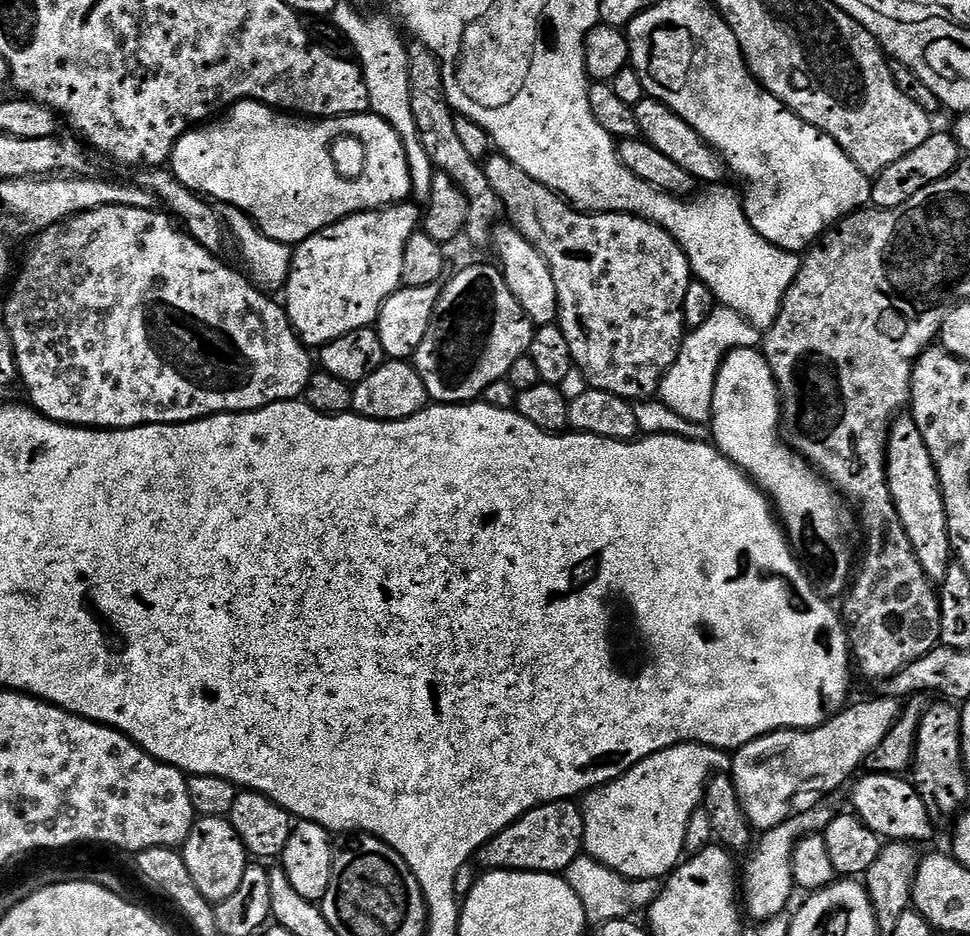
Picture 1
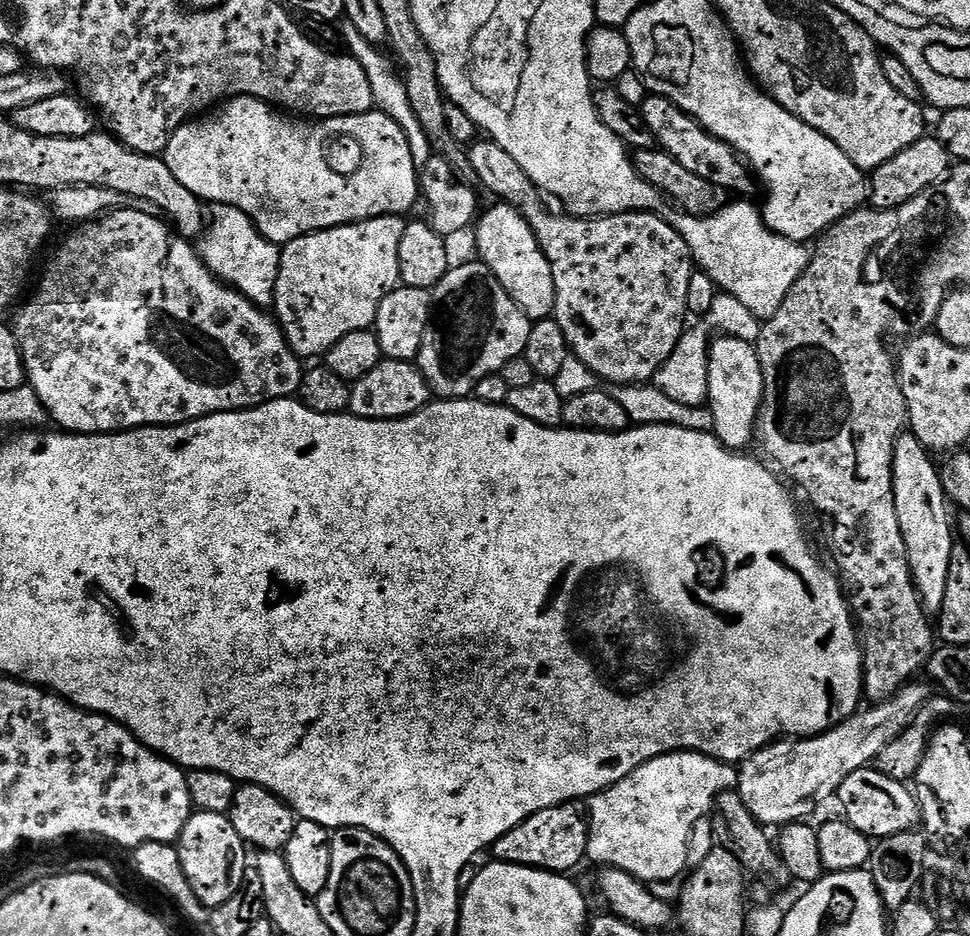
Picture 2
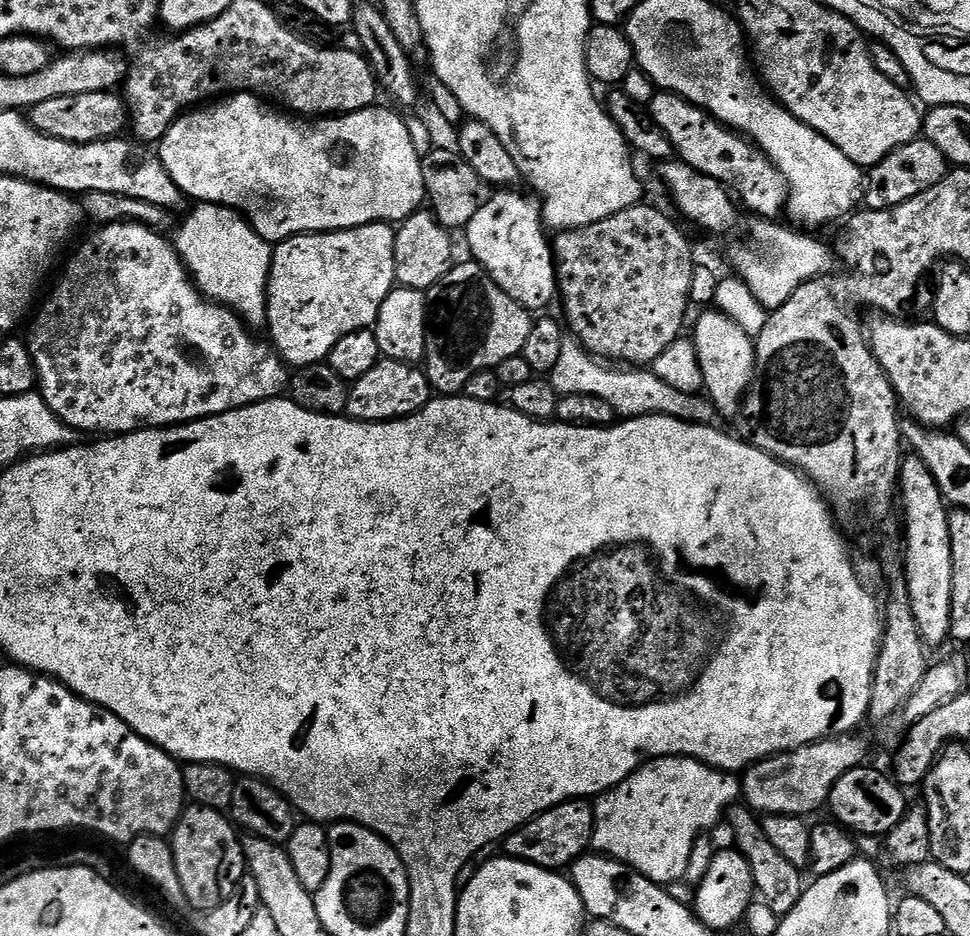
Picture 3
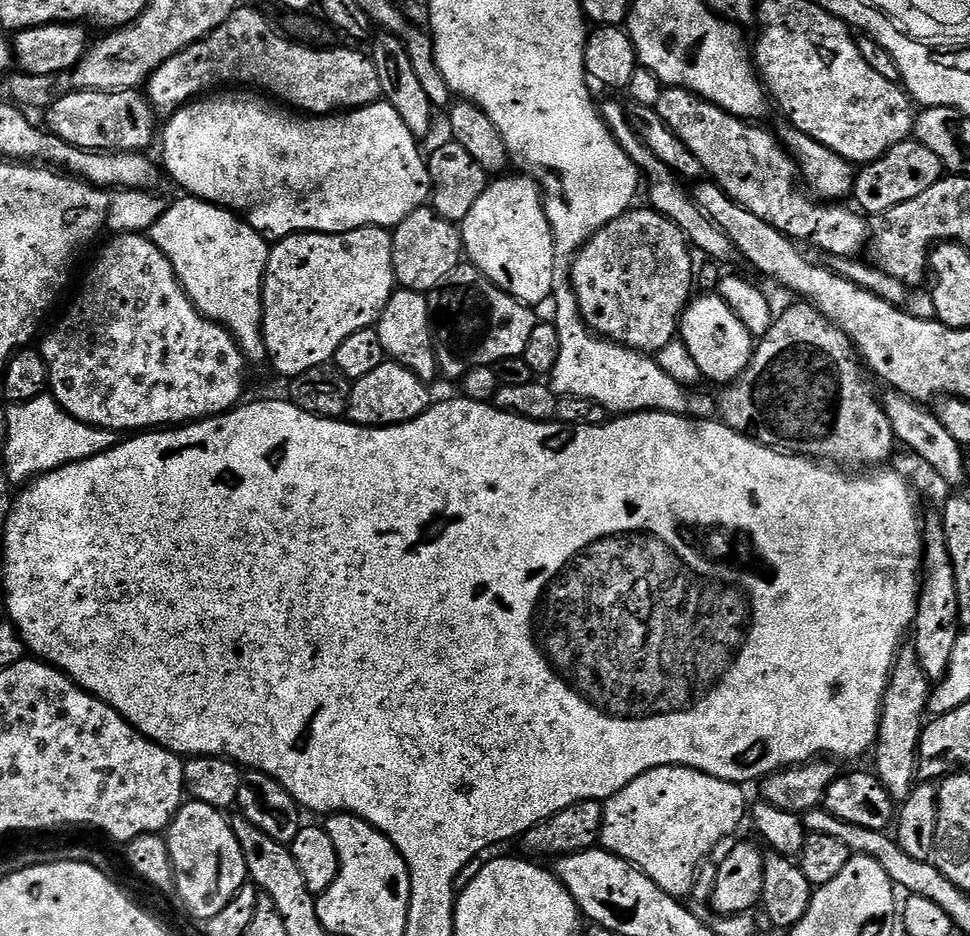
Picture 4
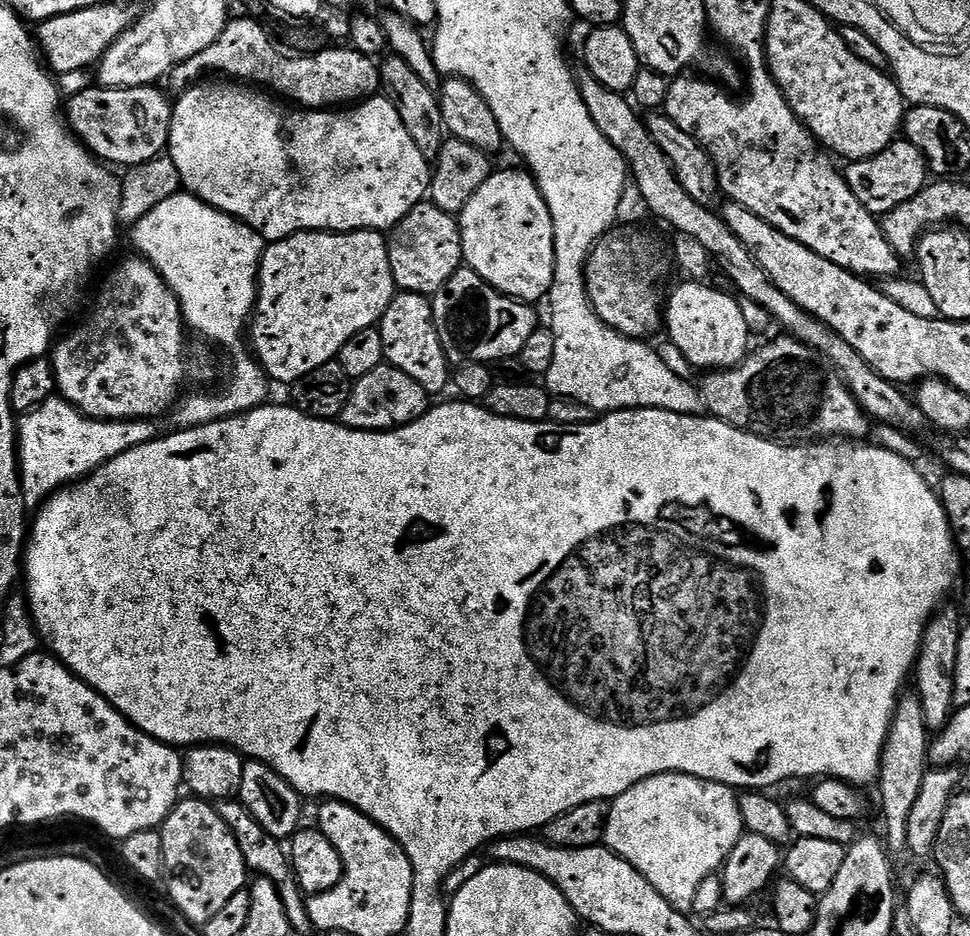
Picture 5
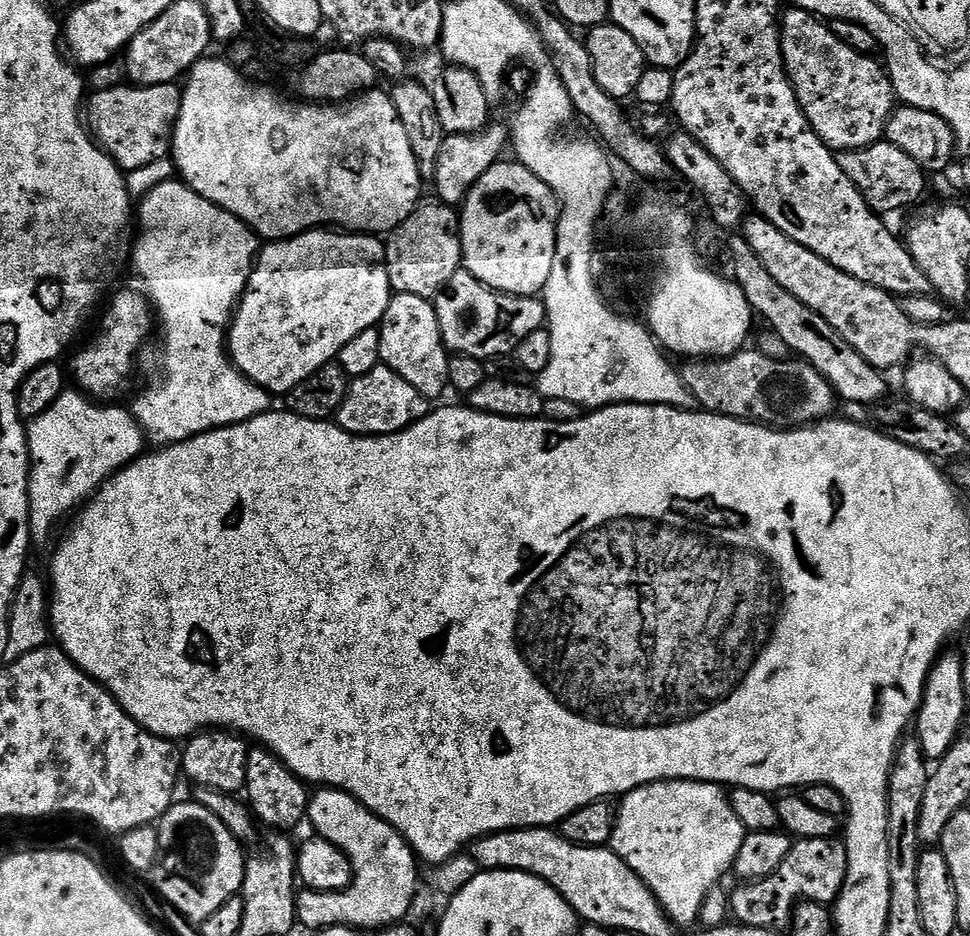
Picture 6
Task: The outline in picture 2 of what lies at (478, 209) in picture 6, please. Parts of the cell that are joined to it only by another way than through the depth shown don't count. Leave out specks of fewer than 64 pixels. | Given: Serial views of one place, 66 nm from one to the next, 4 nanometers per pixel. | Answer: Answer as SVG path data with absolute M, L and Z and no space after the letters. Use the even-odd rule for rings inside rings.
M503 202L493 205L493 208L488 213L485 211L474 225L476 248L480 251L479 259L494 274L494 278L502 282L506 294L514 298L516 305L527 314L529 320L547 320L556 311L554 274L550 262L542 246L538 246L538 238L524 215Z

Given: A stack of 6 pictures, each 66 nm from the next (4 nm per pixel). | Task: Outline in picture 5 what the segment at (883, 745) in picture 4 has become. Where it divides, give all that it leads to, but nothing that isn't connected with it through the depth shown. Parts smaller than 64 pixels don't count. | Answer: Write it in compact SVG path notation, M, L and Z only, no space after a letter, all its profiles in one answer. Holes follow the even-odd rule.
M915 694L901 695L896 701L896 713L880 755L880 774L874 784L874 788L880 791L880 812L884 815L884 828L888 831L886 844L893 853L903 853L908 847L906 822L910 822L910 809L922 790L922 778L926 778L930 770L929 743L930 730L926 726L926 714L922 714L920 697Z

